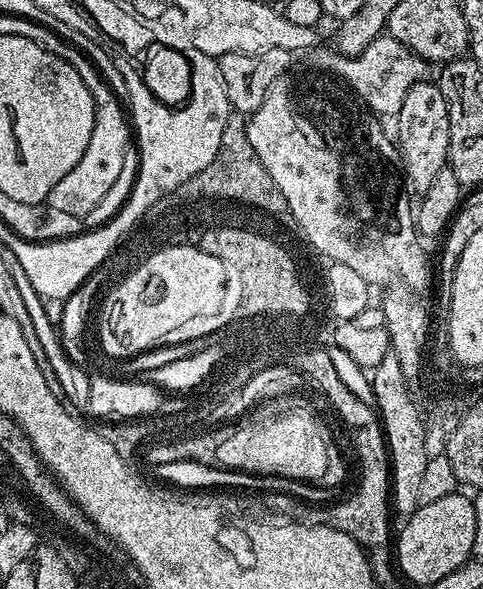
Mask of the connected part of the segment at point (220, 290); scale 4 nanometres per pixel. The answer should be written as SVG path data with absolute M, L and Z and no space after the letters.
M190 248L161 252L161 256L153 256L153 260L149 260L149 264L137 272L137 276L128 274L117 281L101 312L101 348L109 356L128 358L168 344L185 344L189 336L185 329L188 324L220 316L227 306L229 276L223 274L223 265L217 264L215 258L201 256L201 252L193 252Z

